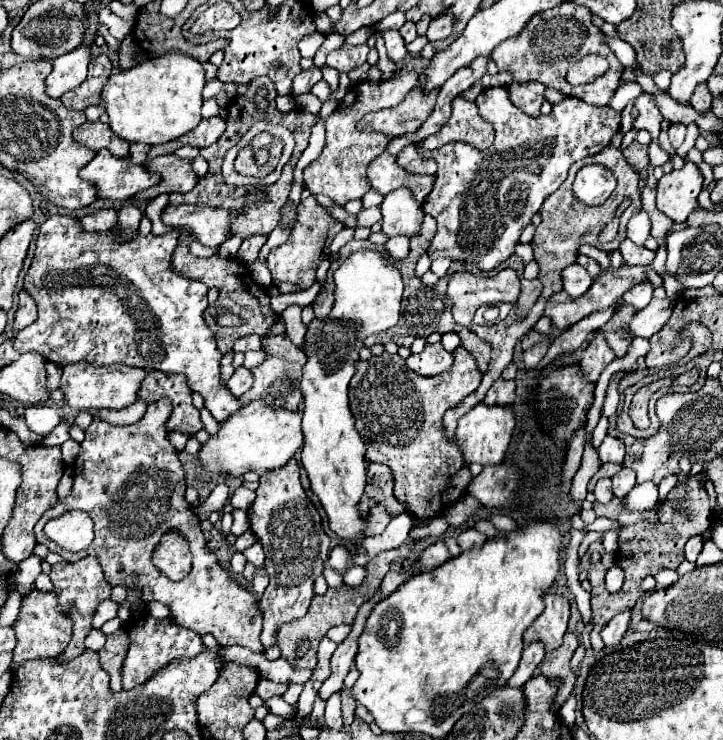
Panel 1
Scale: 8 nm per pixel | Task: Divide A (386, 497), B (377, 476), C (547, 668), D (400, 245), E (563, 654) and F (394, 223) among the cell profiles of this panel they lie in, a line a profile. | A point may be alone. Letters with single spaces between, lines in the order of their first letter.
A B
C E
D
F

